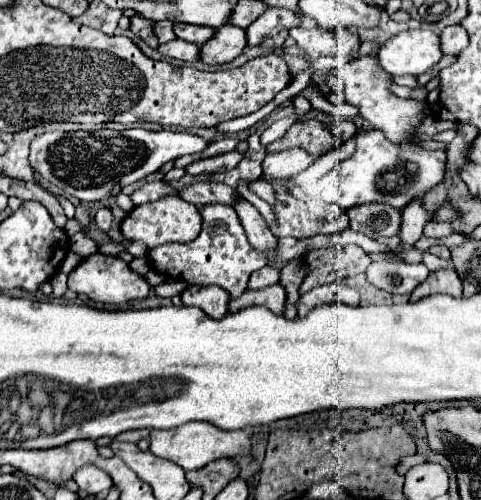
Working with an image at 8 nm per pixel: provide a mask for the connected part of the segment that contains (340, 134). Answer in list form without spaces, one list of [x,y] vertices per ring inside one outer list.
[[[341,120],[341,122],[337,122],[335,128],[333,128],[333,134],[335,134],[335,138],[339,140],[339,144],[345,144],[345,142],[347,142],[349,138],[353,138],[357,132],[359,132],[359,128],[357,128],[351,120]]]

